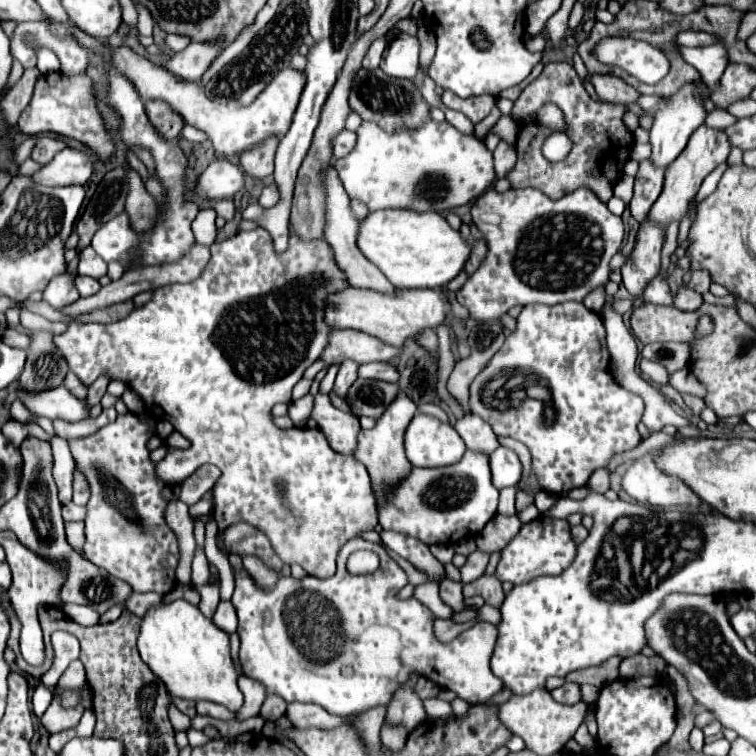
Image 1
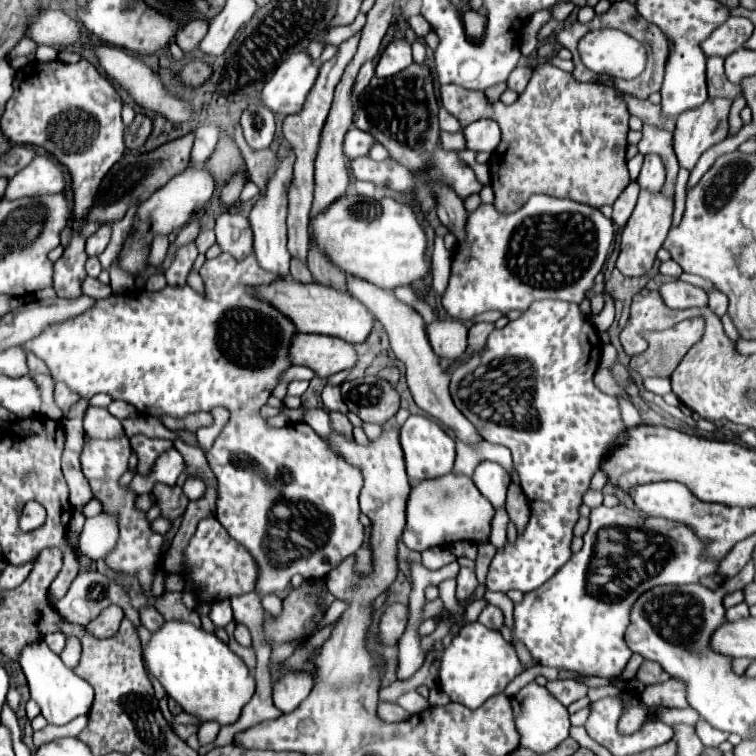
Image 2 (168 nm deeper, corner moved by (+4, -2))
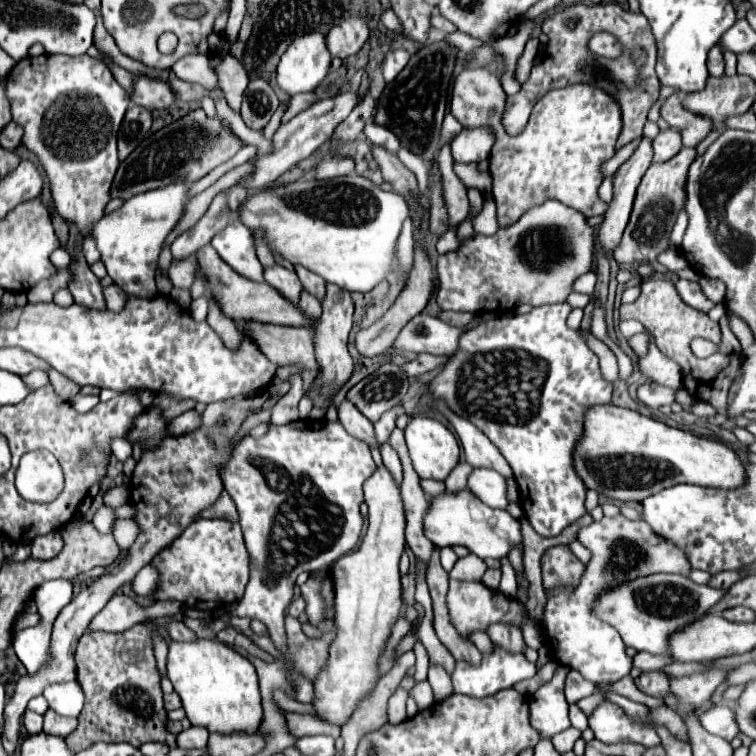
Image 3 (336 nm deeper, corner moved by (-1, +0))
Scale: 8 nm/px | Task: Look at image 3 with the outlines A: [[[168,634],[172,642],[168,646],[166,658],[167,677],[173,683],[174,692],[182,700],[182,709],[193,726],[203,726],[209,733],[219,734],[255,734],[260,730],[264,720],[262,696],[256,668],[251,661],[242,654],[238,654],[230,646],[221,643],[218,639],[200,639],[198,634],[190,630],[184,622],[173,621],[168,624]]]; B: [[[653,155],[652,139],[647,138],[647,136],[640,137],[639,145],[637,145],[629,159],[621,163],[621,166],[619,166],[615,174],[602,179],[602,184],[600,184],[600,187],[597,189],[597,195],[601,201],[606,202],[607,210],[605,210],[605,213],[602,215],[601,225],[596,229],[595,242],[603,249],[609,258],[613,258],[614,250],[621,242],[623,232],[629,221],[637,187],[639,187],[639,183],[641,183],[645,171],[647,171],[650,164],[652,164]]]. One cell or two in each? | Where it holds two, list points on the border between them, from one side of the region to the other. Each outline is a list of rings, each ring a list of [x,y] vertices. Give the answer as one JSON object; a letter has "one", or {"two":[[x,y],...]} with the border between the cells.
{"A":{"two":[[199,639],[195,641],[172,641]]},"B":{"two":[[614,174],[612,176],[612,197],[608,204]]}}

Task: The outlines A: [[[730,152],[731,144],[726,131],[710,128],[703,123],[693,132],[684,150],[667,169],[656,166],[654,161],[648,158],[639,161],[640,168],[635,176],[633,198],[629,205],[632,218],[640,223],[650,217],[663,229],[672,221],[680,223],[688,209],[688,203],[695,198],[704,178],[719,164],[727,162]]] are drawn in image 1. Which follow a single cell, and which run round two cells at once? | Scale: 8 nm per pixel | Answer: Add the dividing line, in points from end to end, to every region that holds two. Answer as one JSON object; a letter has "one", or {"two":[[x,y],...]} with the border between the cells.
{"A":{"two":[[665,169],[661,192],[651,205],[648,216]]}}

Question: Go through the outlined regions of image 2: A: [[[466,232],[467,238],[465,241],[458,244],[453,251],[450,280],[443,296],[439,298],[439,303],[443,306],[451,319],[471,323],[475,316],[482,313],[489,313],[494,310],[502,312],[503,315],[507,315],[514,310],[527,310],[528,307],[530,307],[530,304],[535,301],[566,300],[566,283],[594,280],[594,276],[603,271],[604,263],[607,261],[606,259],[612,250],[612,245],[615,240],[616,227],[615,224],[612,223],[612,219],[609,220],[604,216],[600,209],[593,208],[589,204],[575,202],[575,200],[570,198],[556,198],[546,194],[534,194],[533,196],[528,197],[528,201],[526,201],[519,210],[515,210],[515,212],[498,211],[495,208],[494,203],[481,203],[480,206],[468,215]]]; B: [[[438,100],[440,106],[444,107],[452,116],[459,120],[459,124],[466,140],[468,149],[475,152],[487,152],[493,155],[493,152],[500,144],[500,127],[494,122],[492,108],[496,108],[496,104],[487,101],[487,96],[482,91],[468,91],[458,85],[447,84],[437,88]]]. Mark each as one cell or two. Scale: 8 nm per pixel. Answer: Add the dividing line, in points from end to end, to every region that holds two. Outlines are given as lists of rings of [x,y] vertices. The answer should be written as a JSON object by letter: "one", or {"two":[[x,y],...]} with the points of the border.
{"A":"one","B":{"two":[[493,120],[480,118],[461,129]]}}

